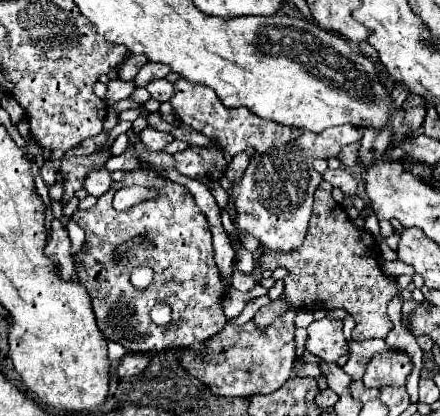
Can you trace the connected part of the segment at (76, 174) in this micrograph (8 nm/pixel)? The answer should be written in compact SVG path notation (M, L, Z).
M106 150L104 154L90 154L90 156L70 156L64 158L60 164L60 170L64 174L64 196L62 196L62 204L68 202L74 192L78 188L82 188L82 182L86 178L88 172L98 170L106 160L110 158L110 150Z

